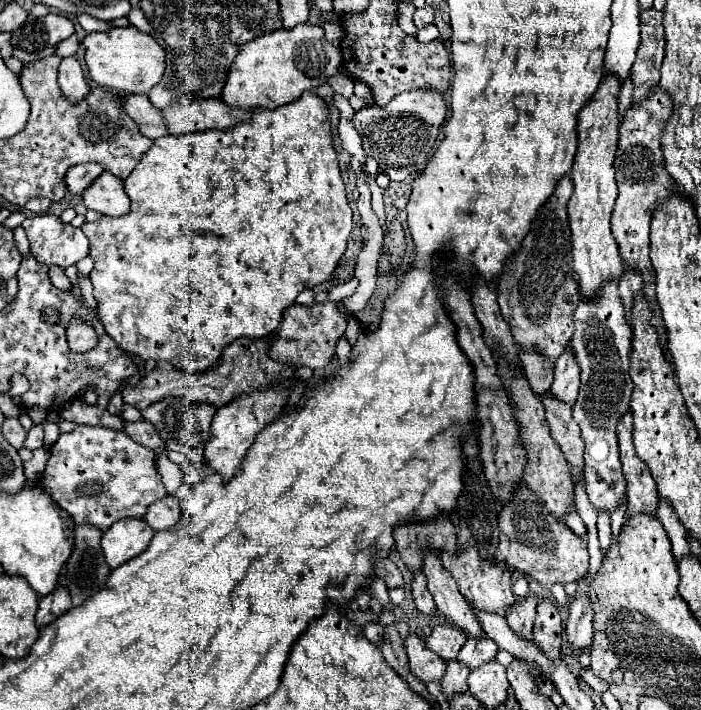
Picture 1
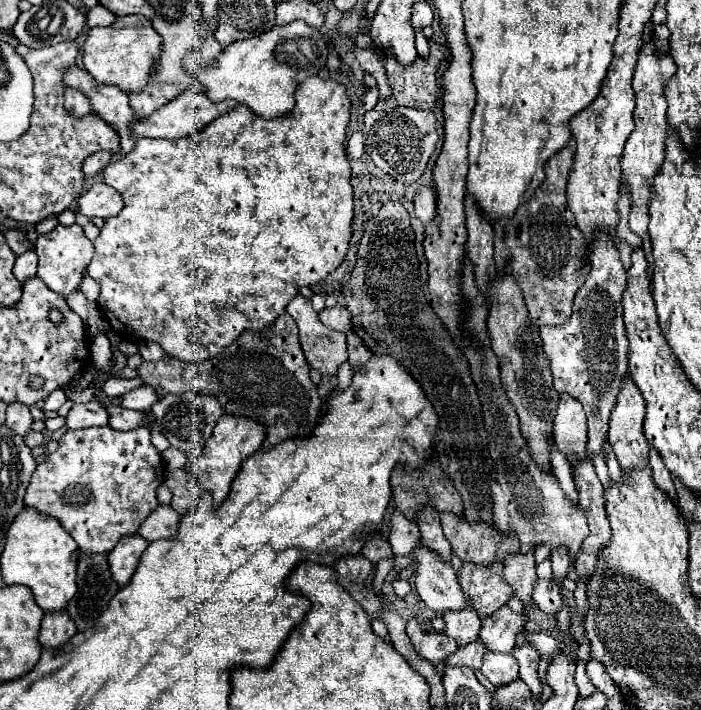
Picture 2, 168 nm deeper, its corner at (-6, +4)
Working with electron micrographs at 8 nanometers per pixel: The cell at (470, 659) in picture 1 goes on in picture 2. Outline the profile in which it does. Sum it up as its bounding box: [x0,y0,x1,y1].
[480,607,528,653]

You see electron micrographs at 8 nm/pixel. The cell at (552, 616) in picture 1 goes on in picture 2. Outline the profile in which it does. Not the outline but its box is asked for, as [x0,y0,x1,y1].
[534,579,564,619]

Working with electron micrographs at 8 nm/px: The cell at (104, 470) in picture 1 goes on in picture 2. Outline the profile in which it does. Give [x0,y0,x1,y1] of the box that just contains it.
[24,427,164,553]

